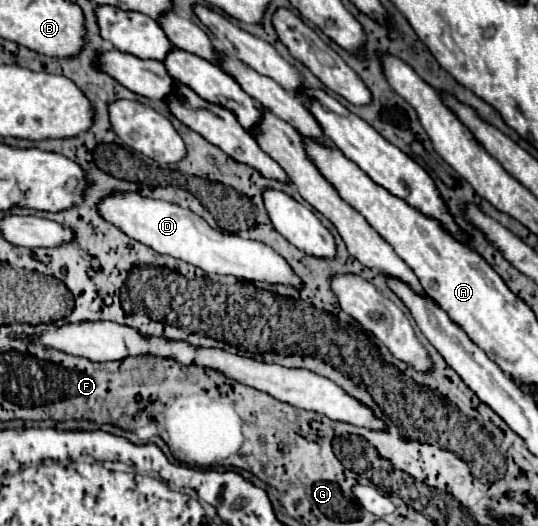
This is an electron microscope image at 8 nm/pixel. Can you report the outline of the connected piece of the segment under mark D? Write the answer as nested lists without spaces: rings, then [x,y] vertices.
[[[115,191],[115,193],[105,195],[97,203],[97,211],[105,221],[109,221],[111,225],[127,233],[131,239],[137,239],[149,245],[157,253],[165,253],[181,261],[187,261],[191,265],[197,265],[205,269],[207,273],[233,275],[245,281],[267,281],[271,285],[283,283],[283,285],[301,287],[299,277],[291,273],[291,267],[287,265],[287,261],[279,257],[271,247],[259,241],[243,239],[239,235],[221,233],[217,229],[211,229],[199,215],[175,203],[143,197],[135,191]]]

